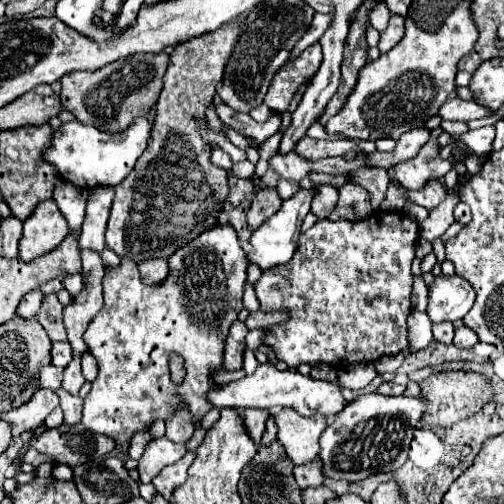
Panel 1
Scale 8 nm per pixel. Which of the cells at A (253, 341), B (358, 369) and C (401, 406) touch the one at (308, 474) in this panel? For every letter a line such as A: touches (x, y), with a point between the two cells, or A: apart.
A: apart
B: apart
C: touches (321, 469)

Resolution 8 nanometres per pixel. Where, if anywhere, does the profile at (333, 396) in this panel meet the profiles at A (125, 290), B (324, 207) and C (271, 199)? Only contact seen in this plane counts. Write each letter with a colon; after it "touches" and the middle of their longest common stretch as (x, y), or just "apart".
A: touches (205, 396)
B: apart
C: apart

